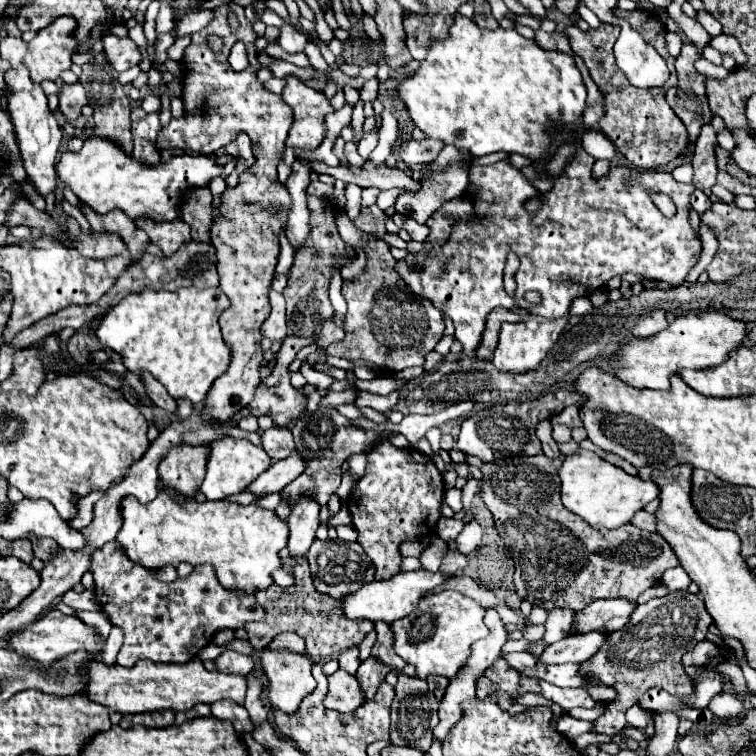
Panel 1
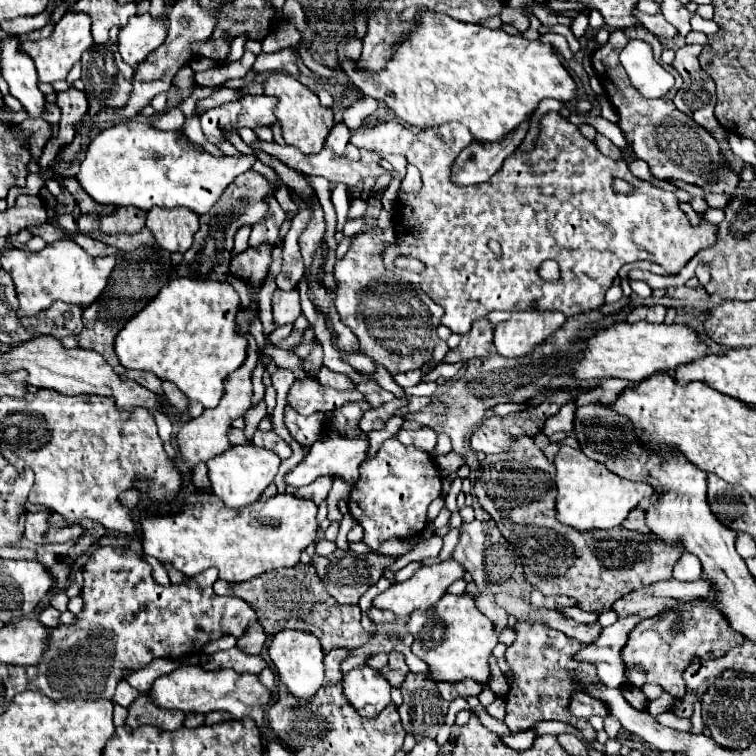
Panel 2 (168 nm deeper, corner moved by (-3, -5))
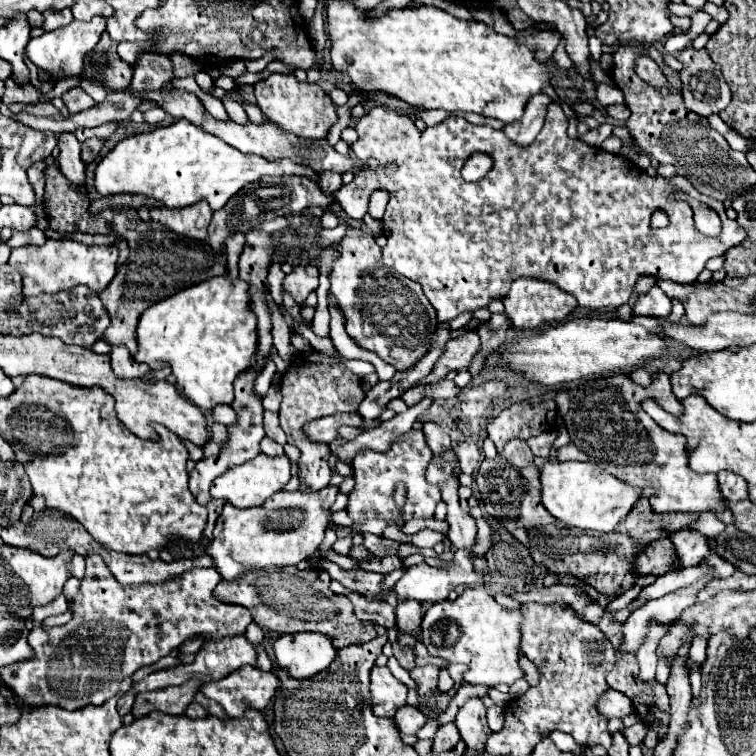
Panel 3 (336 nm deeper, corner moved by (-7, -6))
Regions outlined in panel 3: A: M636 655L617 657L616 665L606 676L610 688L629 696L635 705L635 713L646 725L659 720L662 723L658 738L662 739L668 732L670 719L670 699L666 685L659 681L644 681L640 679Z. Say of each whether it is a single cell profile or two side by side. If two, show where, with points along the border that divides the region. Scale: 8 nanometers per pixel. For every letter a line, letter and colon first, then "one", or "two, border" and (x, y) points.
A: one

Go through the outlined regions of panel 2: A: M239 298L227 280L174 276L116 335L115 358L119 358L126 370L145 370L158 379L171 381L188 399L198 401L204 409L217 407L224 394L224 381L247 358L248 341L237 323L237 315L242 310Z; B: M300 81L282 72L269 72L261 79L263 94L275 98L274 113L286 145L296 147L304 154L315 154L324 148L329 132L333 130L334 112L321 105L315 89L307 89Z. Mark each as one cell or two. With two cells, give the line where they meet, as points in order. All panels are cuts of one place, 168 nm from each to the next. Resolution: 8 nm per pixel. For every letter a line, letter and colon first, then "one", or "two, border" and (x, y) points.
A: one
B: one

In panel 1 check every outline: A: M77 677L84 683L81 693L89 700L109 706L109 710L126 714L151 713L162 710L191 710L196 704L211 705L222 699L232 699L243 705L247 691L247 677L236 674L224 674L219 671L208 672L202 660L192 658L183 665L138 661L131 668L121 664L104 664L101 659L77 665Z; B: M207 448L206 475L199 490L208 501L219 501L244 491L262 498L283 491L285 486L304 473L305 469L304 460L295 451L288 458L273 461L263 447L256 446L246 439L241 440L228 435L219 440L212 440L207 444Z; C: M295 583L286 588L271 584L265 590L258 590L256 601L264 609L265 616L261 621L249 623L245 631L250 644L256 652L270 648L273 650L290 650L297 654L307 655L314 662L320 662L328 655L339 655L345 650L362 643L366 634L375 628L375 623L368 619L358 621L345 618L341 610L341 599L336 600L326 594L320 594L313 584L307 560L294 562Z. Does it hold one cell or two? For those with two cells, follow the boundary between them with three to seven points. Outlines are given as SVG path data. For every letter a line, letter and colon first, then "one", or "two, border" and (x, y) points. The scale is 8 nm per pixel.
A: one
B: two, border (273, 463), (258, 476), (245, 490)
C: two, border (270, 646), (270, 642), (280, 632), (294, 631), (304, 640), (307, 654)

